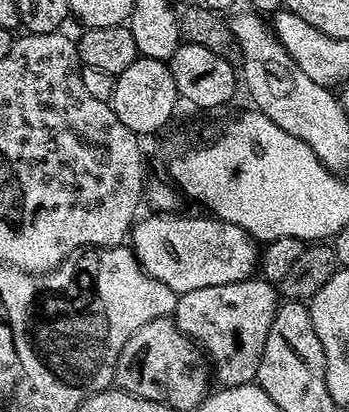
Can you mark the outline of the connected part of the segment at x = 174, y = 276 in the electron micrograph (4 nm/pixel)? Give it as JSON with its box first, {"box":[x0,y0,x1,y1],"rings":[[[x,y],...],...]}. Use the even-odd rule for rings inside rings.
{"box":[130,212,260,294],"rings":[[[155,212],[139,218],[130,234],[130,247],[153,279],[182,294],[215,285],[236,284],[251,278],[260,263],[260,249],[246,230],[210,215],[190,217]]]}

